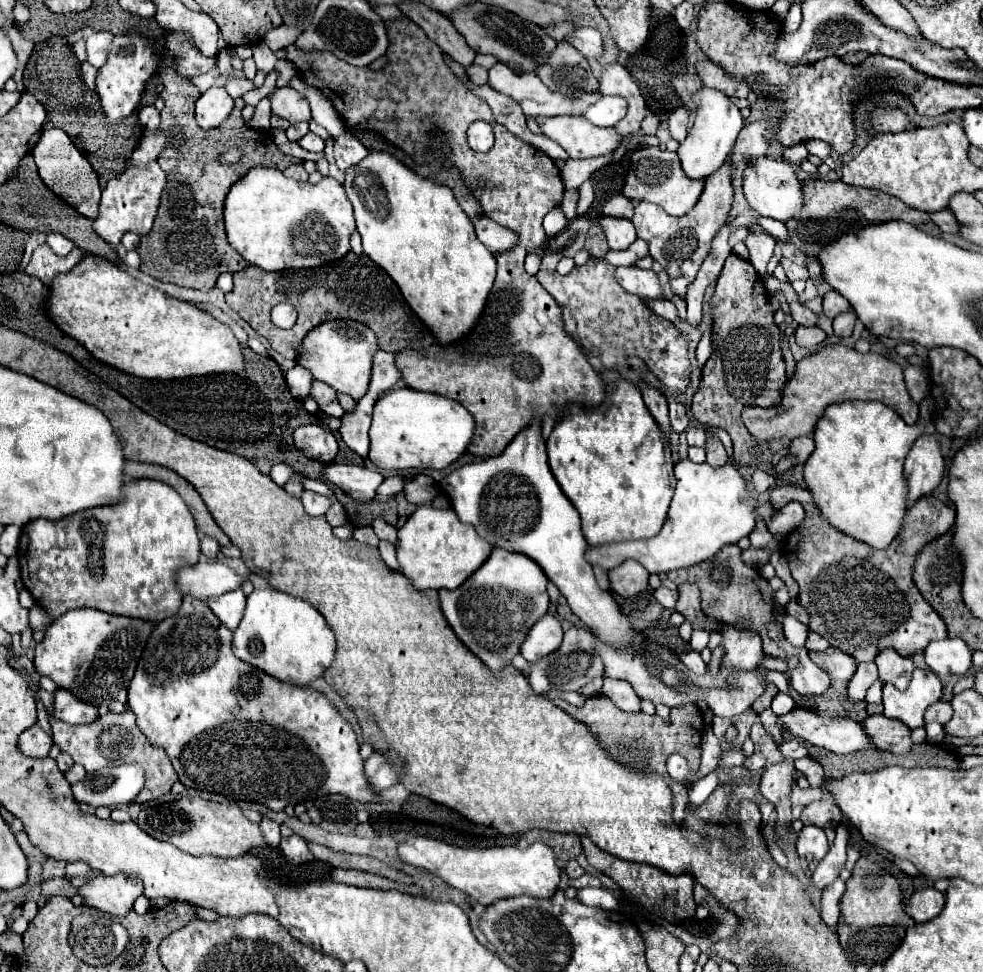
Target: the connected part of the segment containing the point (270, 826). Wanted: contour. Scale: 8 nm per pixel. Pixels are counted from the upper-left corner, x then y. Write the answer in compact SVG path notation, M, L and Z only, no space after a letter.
M263 817L263 821L261 821L261 829L263 829L263 835L265 835L267 845L271 845L271 847L279 847L279 841L281 841L279 823L273 821L273 819L269 819L269 817Z

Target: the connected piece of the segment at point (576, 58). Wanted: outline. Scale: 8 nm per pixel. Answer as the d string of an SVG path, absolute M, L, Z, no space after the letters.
M567 41L557 45L549 61L539 67L537 75L551 91L567 93L567 97L599 91L599 79L593 77L587 59Z

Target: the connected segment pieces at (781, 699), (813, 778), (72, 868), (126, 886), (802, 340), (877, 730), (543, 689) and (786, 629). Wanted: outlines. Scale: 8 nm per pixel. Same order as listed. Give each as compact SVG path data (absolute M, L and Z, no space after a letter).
M777 693L775 699L773 699L773 703L771 703L771 709L773 709L777 715L787 715L789 711L793 711L793 707L795 707L793 699L791 699L789 695L785 695L785 693Z
M807 756L795 760L796 770L801 771L807 778L810 787L819 787L824 779L824 770L822 766L813 758Z
M81 861L69 863L67 869L65 869L65 877L67 877L67 879L73 879L73 877L87 877L87 873L89 873L89 865L87 865L87 863L81 863Z
M97 875L91 883L79 887L79 895L85 899L85 905L101 909L105 913L111 913L115 917L125 917L131 909L133 909L133 901L143 893L143 885L135 879L129 879L125 875L113 875L113 877L105 877L105 875Z
M797 327L795 331L795 339L797 339L797 345L799 347L805 347L805 349L817 349L823 341L825 341L825 331L819 329L819 327Z
M871 715L863 721L863 727L871 741L877 745L877 749L891 751L897 755L909 753L913 741L911 741L911 729L903 725L901 721L889 719L885 715Z
M571 627L563 635L563 643L555 653L549 653L547 657L529 663L529 675L527 681L535 693L547 693L547 691L579 691L583 685L587 685L593 677L603 675L603 663L599 655L593 649L595 637L589 629L583 627Z
M789 613L783 615L783 632L786 639L789 639L793 645L805 645L807 639L807 627L803 623L799 623L795 617L791 617Z

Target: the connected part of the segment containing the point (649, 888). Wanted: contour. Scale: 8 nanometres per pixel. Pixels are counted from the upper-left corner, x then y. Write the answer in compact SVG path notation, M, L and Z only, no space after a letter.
M581 837L583 843L583 853L589 861L591 867L601 871L603 875L611 877L625 893L627 899L646 909L649 913L667 920L676 925L684 920L693 918L697 905L693 901L693 877L691 875L667 875L661 869L655 869L651 865L639 865L631 861L617 859L593 845L587 837Z

